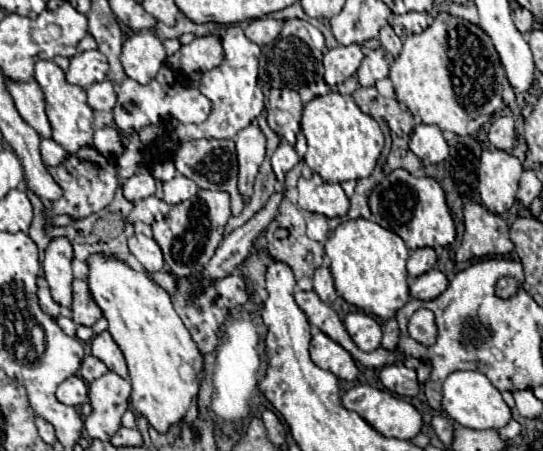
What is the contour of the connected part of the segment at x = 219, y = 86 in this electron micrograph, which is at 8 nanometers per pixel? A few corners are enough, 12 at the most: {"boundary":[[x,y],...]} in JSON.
{"boundary":[[240,26],[204,72],[204,124],[178,124],[156,156],[196,138],[234,138],[264,110],[260,46]]}

